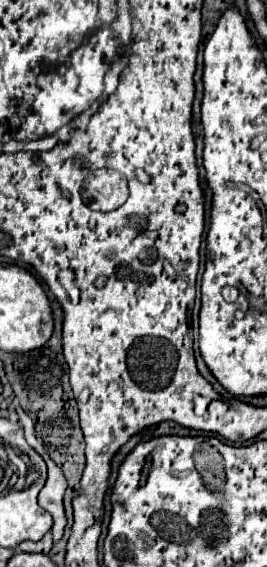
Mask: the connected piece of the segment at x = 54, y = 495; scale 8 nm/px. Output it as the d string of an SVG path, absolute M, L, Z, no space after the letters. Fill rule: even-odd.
M29 442L29 444L33 446L33 450L37 450L43 456L43 460L47 462L47 468L49 468L49 478L47 478L43 490L39 492L39 504L53 516L51 534L53 534L53 540L57 542L57 540L61 540L65 524L67 524L65 510L63 510L63 494L65 494L67 482L65 482L65 476L63 476L61 468L57 468L53 464L53 460L49 458L43 444L41 442Z

